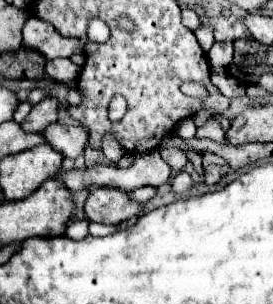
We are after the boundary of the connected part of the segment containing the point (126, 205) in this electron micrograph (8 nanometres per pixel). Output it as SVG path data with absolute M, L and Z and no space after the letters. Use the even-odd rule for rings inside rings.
M93 188L87 202L85 214L91 222L119 226L135 216L139 216L143 204L133 202L129 194L115 188Z

